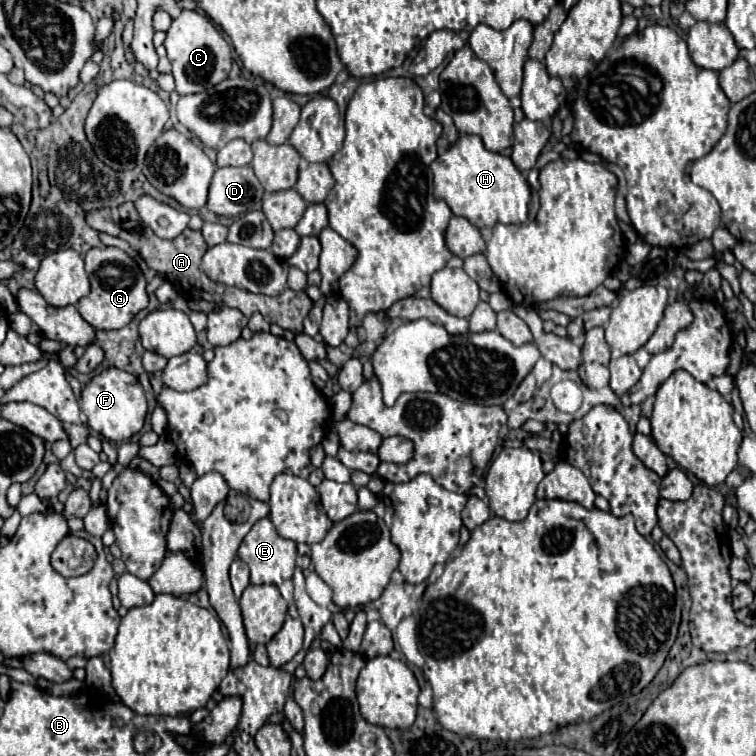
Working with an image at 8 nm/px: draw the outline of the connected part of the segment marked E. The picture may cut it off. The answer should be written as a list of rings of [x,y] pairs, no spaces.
[[[260,519],[250,533],[244,537],[240,549],[238,549],[238,557],[250,567],[250,581],[254,585],[264,585],[264,583],[272,583],[272,585],[280,585],[282,581],[290,579],[296,567],[296,543],[292,543],[290,539],[284,539],[276,533],[274,525],[270,519]]]

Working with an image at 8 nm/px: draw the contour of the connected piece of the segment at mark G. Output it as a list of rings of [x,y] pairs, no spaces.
[[[102,247],[102,249],[90,249],[84,257],[86,261],[86,273],[92,283],[90,295],[82,297],[78,301],[80,315],[94,327],[94,329],[120,329],[126,327],[134,315],[148,305],[146,295],[146,279],[138,265],[120,249],[116,247]]]

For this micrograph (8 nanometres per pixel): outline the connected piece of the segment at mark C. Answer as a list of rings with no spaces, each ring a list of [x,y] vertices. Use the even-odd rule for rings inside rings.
[[[182,11],[170,25],[166,33],[164,47],[168,51],[168,59],[172,63],[172,75],[176,79],[176,91],[180,95],[200,93],[216,83],[224,81],[232,67],[232,53],[228,41],[216,31],[212,21],[198,11]]]

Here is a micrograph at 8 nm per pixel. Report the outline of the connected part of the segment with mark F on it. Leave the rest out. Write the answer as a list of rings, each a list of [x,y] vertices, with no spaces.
[[[116,367],[104,369],[102,373],[94,375],[82,391],[80,409],[88,417],[88,427],[106,437],[108,441],[128,441],[134,433],[138,433],[144,425],[144,417],[148,411],[146,395],[140,385],[140,381],[134,375],[128,375],[128,371],[120,371]]]

